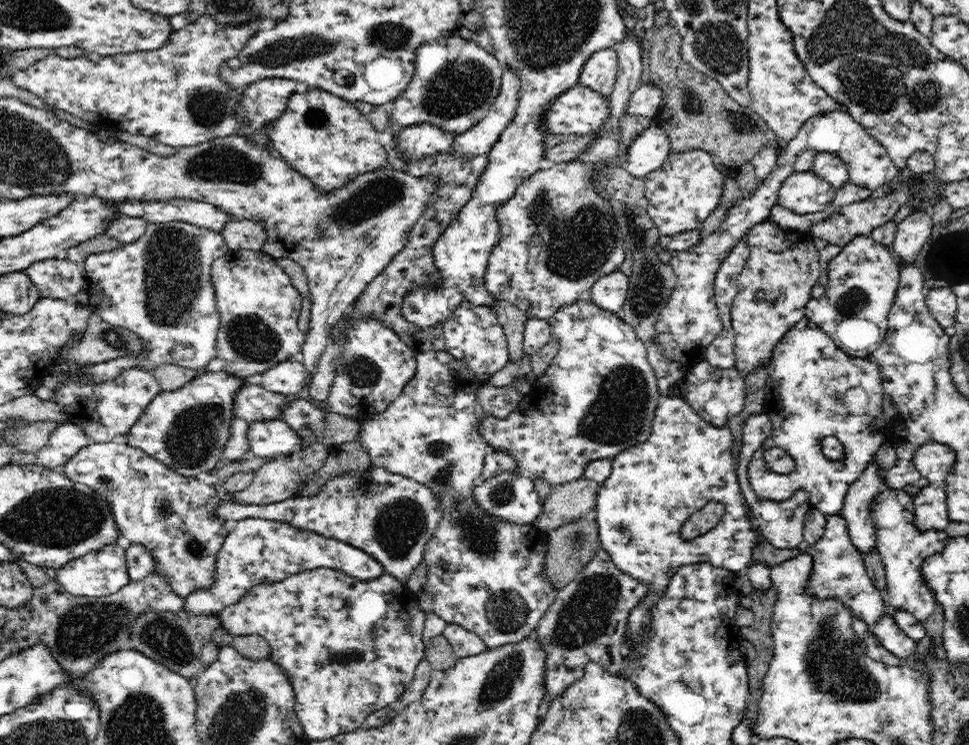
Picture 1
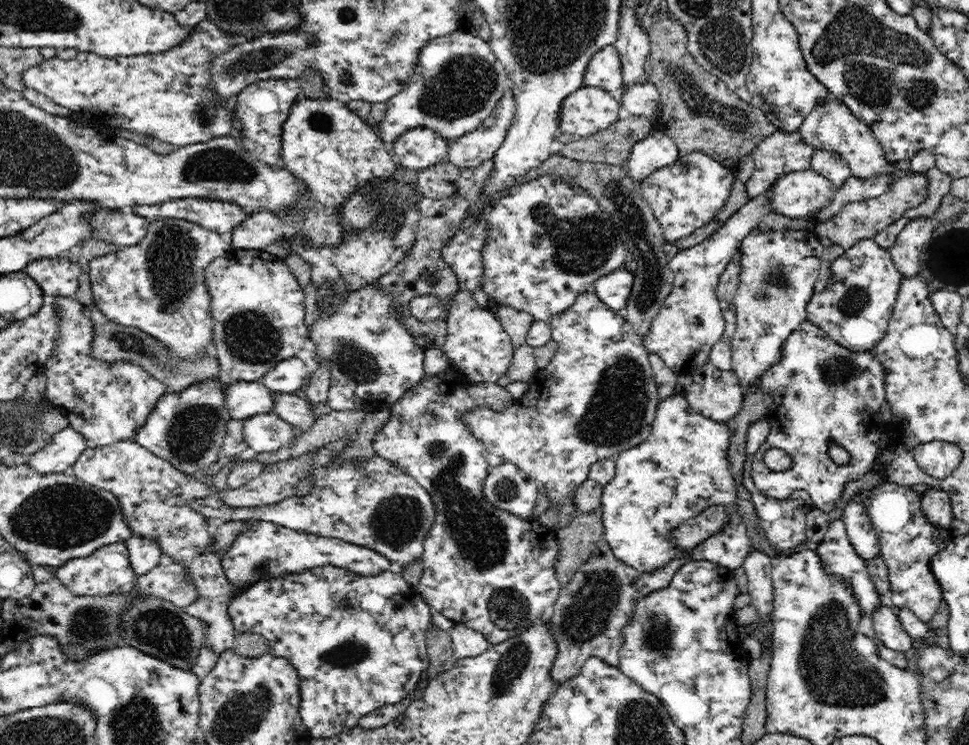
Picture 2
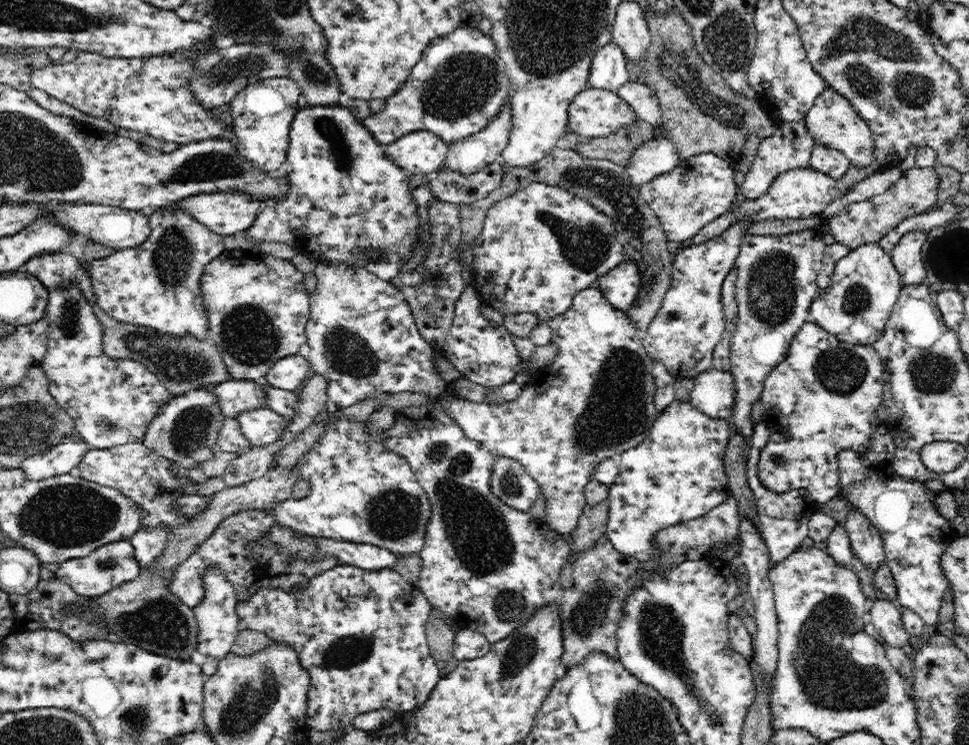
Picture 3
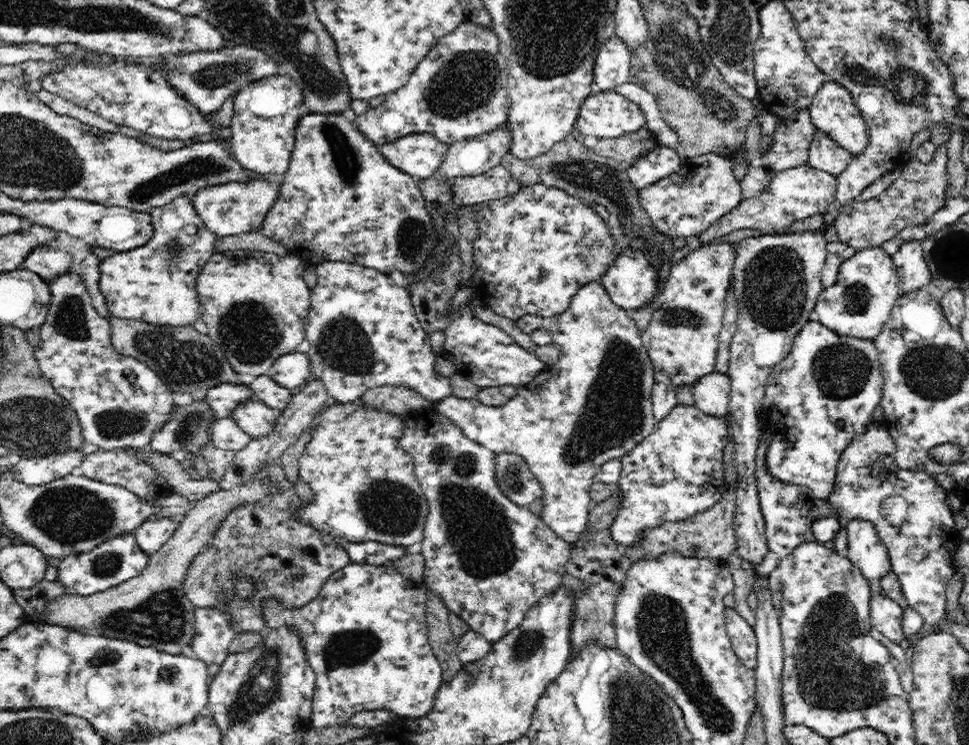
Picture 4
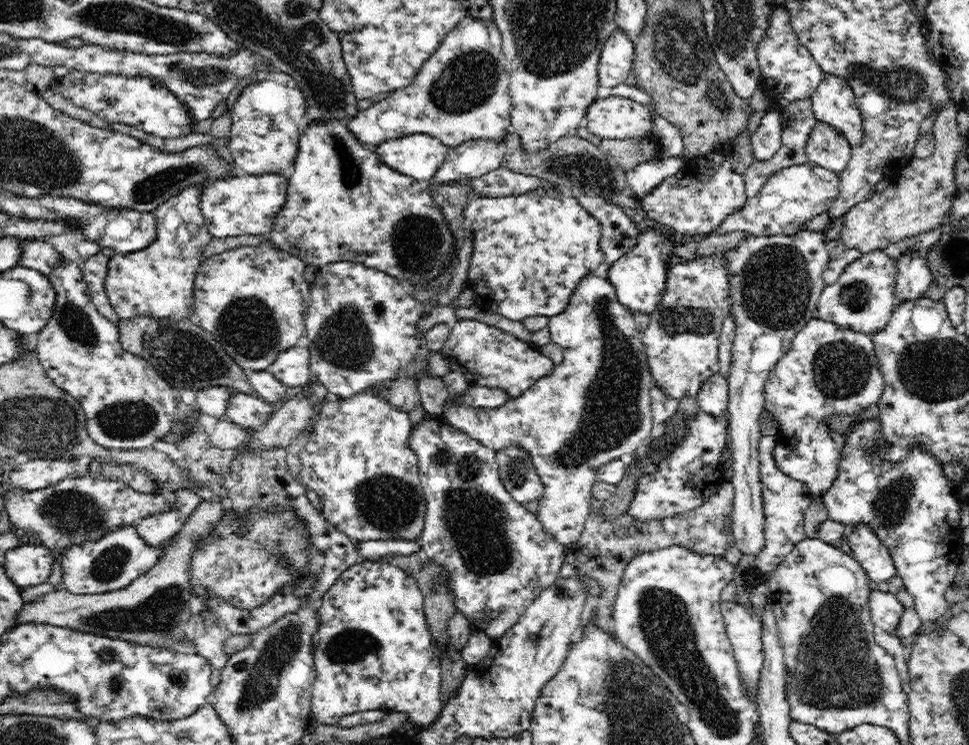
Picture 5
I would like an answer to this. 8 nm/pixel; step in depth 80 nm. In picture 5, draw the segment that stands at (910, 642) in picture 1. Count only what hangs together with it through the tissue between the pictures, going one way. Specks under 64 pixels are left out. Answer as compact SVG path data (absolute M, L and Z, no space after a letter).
M871 590L868 604L875 628L880 628L887 634L896 635L898 622L906 609L896 596L888 591Z

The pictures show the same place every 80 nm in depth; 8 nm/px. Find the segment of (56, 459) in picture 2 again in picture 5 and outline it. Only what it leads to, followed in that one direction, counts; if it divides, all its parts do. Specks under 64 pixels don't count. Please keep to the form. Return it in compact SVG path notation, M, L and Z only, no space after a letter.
M29 460L14 467L9 483L22 492L38 492L73 476L77 467L72 460Z

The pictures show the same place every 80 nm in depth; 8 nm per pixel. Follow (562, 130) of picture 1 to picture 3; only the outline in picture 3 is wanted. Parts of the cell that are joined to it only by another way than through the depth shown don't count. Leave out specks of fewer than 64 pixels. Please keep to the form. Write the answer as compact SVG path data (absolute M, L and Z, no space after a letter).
M592 87L576 95L567 111L568 116L570 116L567 130L575 132L581 137L586 136L586 138L605 137L615 134L616 131L631 126L636 119L639 119L631 109L631 105L622 100L617 93Z

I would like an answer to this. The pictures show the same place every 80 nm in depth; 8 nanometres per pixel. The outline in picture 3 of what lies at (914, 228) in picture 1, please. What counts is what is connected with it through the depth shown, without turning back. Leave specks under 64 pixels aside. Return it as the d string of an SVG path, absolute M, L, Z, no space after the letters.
M910 231L892 250L889 250L903 286L920 285L926 278L927 270L920 258L920 250L926 238L928 238L926 231Z

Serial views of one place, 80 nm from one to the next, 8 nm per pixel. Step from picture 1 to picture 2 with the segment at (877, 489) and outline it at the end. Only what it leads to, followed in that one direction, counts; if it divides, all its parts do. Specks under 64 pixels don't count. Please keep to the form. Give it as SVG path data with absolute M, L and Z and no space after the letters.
M866 492L852 496L843 510L841 519L844 521L848 538L860 558L872 560L880 555L879 536L868 518L862 504L862 496Z

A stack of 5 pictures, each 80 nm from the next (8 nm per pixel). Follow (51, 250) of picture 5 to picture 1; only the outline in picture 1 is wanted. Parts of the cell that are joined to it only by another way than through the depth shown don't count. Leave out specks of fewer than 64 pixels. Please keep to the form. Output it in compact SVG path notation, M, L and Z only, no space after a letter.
M68 258L39 260L24 272L46 298L74 299L87 286L85 270Z

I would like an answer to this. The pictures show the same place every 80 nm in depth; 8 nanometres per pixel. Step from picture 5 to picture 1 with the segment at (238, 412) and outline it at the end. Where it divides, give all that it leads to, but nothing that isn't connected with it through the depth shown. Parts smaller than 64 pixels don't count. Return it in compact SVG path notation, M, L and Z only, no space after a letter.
M282 419L252 422L248 430L249 450L256 458L281 458L302 451L304 440Z

